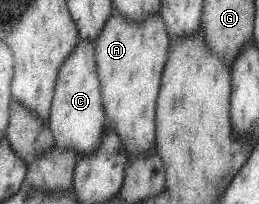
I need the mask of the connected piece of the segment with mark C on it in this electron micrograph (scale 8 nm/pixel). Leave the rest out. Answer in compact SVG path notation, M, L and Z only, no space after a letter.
M80 39L57 71L53 97L49 109L48 127L55 147L73 149L76 155L91 155L101 145L106 127L101 103L101 85L96 73L94 43Z

